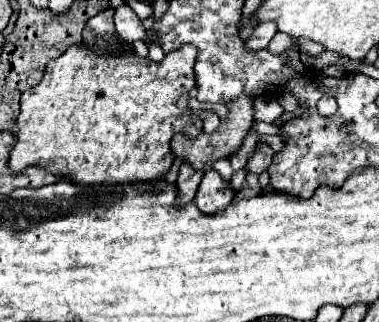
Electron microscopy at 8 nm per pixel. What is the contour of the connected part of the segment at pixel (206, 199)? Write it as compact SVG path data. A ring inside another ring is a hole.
M210 169L196 193L196 205L202 213L212 215L216 211L220 211L222 207L226 207L228 203L232 203L234 199L234 189L230 185L230 181L222 179L222 175L218 175L214 169Z

